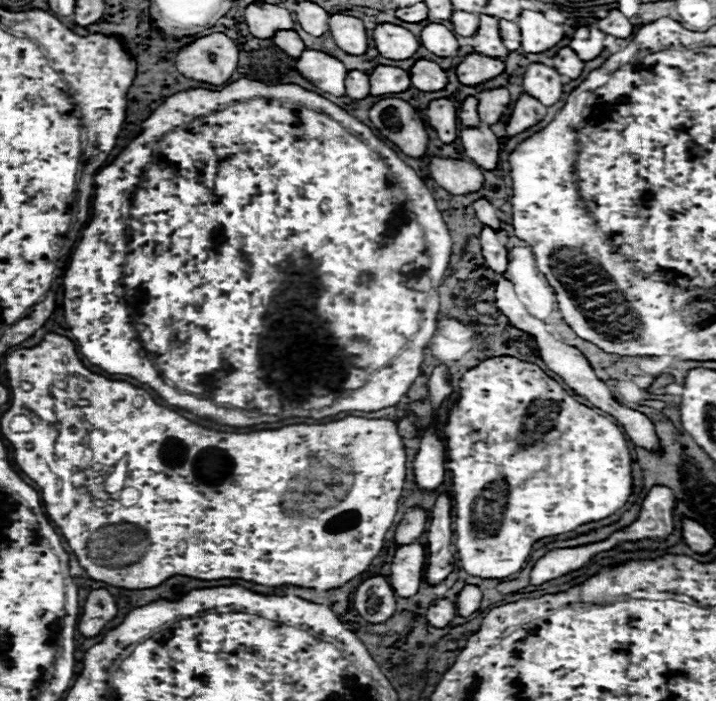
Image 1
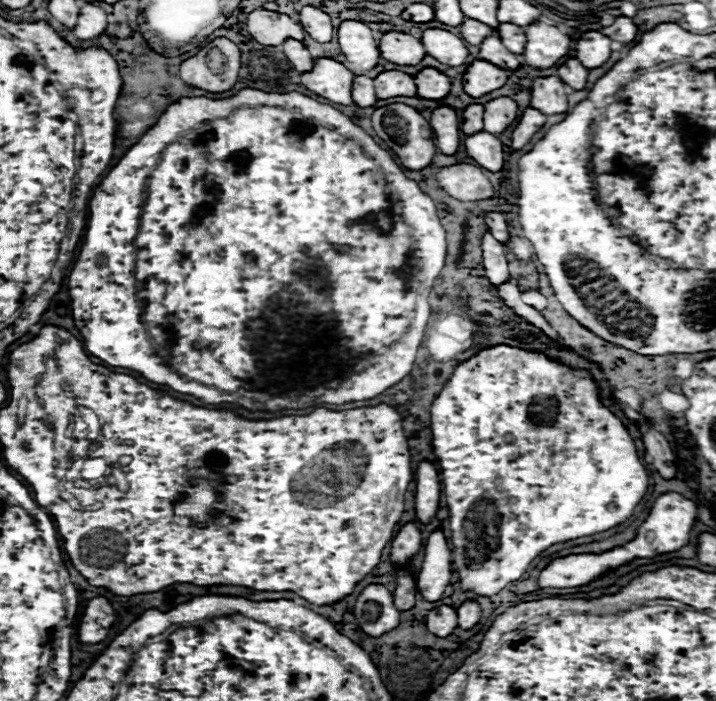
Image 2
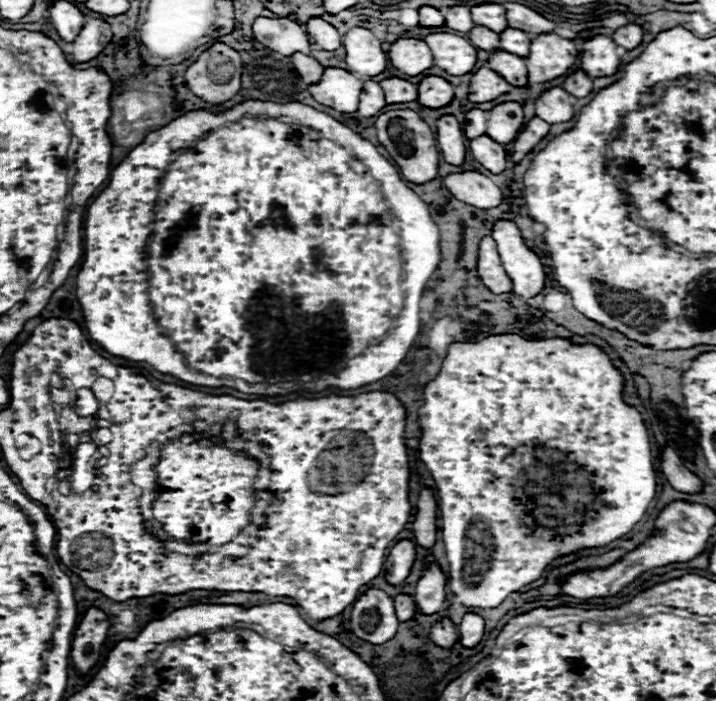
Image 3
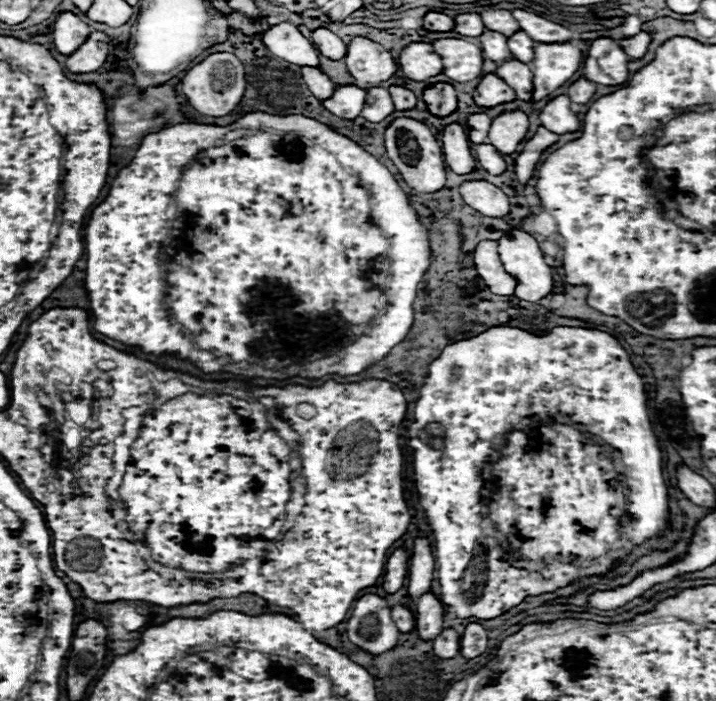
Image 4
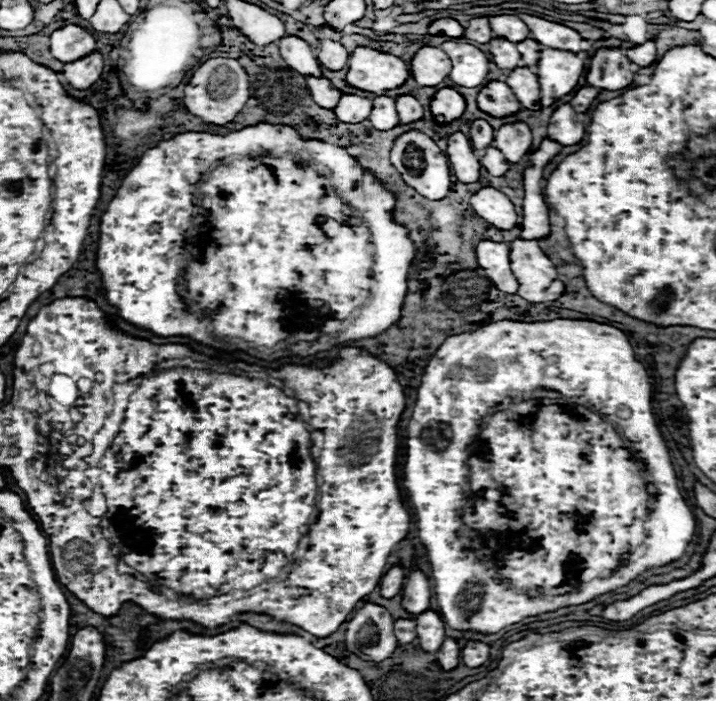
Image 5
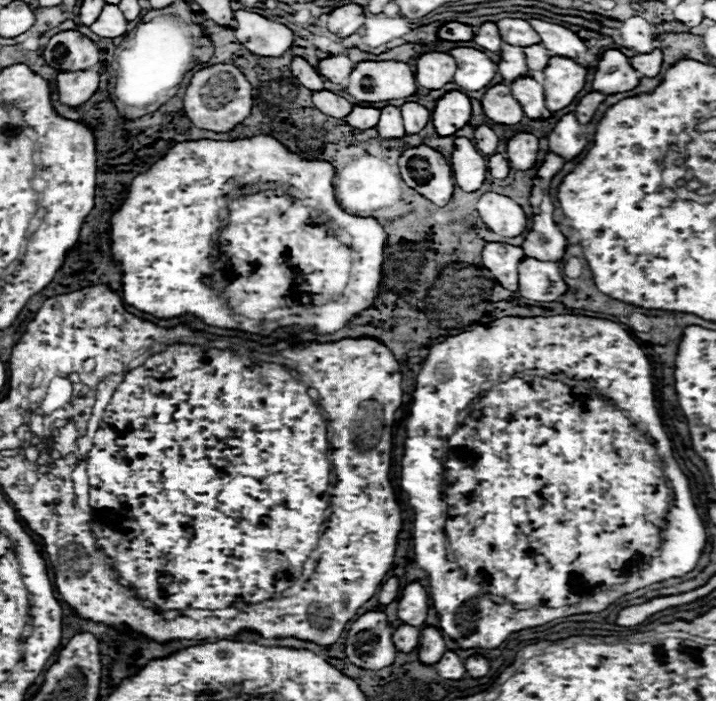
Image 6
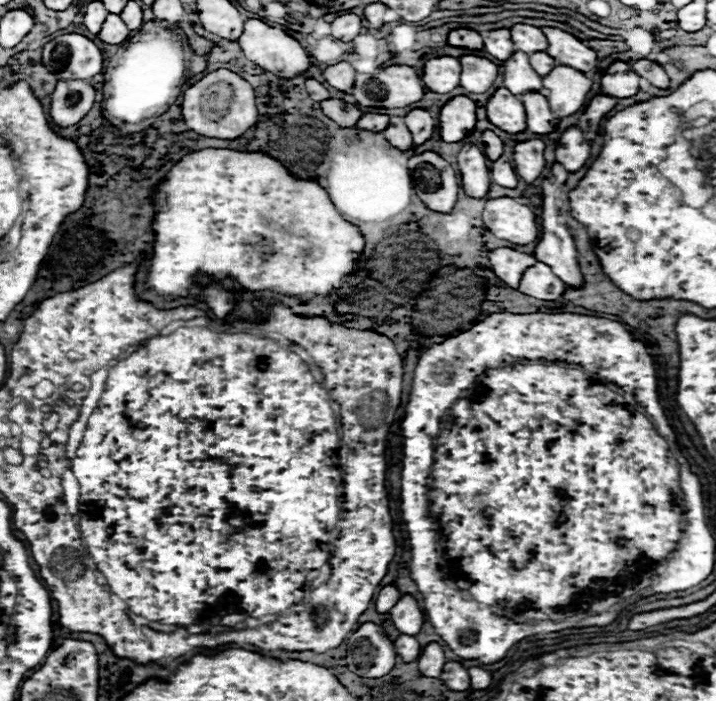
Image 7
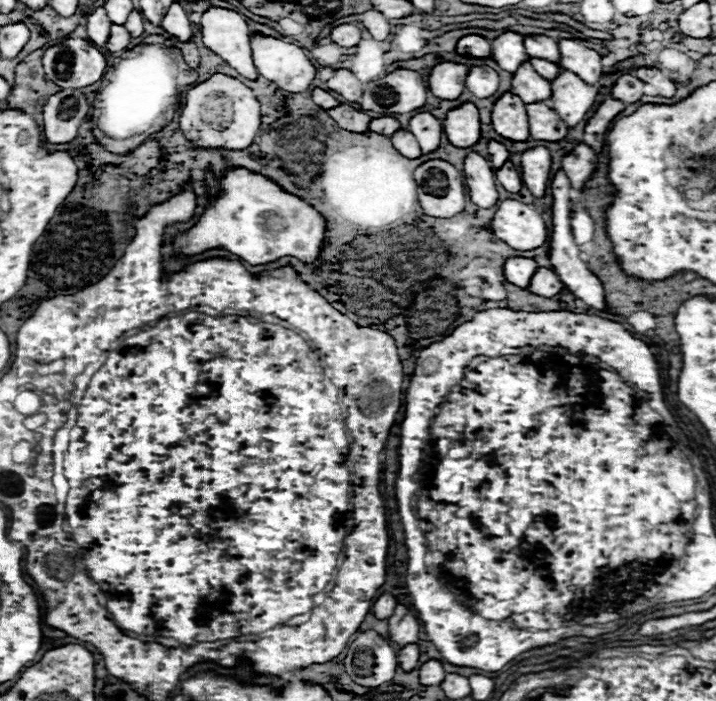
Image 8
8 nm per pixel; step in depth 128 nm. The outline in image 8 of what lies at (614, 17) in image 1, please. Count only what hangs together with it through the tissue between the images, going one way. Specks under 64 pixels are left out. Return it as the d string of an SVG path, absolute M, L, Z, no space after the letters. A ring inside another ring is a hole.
M638 68L638 70L634 72L634 76L638 76L638 80L642 80L642 82L652 84L652 86L656 88L658 96L662 96L662 98L672 98L672 96L676 94L676 84L674 84L674 80L670 80L670 78L668 78L662 70L658 70L658 68Z

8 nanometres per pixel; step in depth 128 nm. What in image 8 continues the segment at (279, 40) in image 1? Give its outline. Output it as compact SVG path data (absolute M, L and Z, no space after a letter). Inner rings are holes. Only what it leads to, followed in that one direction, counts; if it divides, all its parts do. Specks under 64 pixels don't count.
M340 104L338 108L332 108L328 110L328 114L336 120L336 124L342 128L342 130L348 130L348 132L356 132L356 134L364 134L370 130L370 116L366 116L364 112L358 112L354 110L352 106L348 104Z

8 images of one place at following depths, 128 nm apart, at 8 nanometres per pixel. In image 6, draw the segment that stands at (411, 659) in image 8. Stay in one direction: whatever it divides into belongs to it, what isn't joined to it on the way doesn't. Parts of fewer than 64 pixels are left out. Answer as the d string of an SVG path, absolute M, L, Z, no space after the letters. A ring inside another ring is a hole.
M402 624L400 628L394 630L394 636L392 636L392 642L396 644L396 650L398 652L412 652L414 648L418 648L418 628L410 628L406 624Z

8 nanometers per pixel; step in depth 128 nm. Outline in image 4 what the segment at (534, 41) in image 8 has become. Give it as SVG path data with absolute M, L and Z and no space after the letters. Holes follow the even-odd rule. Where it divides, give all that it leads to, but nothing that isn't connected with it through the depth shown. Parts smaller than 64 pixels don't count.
M490 10L490 12L482 12L480 16L482 16L484 26L488 30L500 32L504 36L512 36L512 34L516 34L520 30L518 22L514 20L514 16L508 10Z

